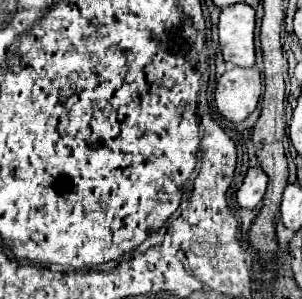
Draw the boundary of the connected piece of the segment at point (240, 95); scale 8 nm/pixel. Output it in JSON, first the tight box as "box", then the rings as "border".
{"box":[215,68,261,122],"border":[[[253,68],[227,70],[215,88],[215,106],[231,122],[245,120],[261,98],[261,72]]]}

